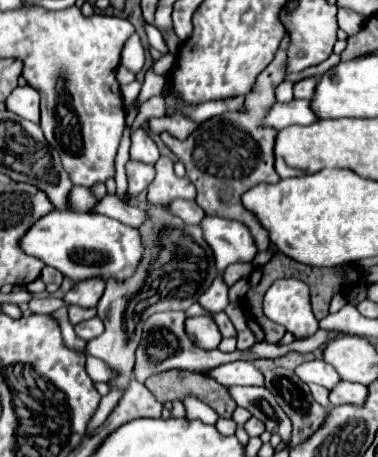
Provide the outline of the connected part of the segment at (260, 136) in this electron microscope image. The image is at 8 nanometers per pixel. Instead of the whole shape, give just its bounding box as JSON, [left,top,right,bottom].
[162,36,288,250]

